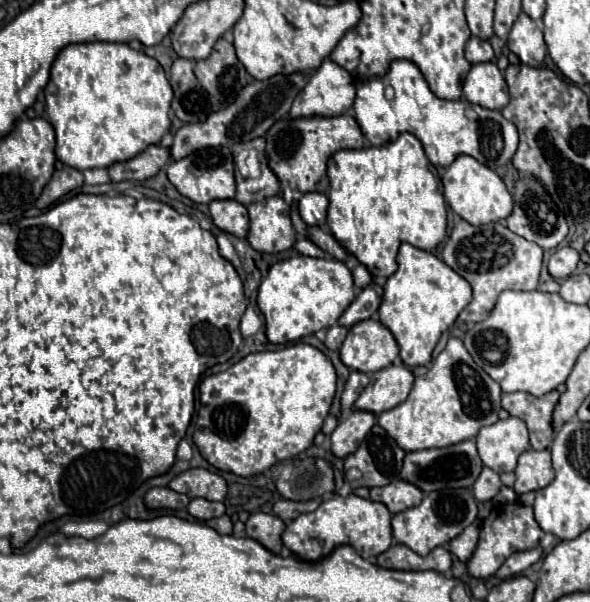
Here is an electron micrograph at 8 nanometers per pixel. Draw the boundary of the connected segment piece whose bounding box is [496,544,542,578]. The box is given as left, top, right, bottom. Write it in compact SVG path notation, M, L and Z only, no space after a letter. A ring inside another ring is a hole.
M534 546L532 550L524 550L524 552L516 552L512 554L504 564L502 568L496 572L498 578L510 578L510 576L516 576L520 572L524 572L528 566L532 566L534 562L538 562L538 558L542 556L542 546Z

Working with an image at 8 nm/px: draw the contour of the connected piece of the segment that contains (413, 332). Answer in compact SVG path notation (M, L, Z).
M408 242L400 246L398 270L388 278L380 304L380 322L394 334L400 346L400 358L406 366L430 364L432 350L440 336L454 324L458 314L472 300L470 284L432 252L420 250Z

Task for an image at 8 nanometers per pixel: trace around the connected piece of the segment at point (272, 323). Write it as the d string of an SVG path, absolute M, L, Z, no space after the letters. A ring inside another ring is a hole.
M300 254L270 268L258 290L258 308L266 318L268 340L272 344L288 344L334 326L354 296L352 272L344 262Z

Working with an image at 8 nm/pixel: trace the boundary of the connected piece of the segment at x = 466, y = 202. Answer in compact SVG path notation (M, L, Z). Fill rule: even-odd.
M460 154L446 168L446 172L442 176L442 186L444 186L444 198L450 204L450 208L474 226L502 220L512 212L512 196L506 190L500 176L494 170L490 170L488 166L474 160L472 156Z

